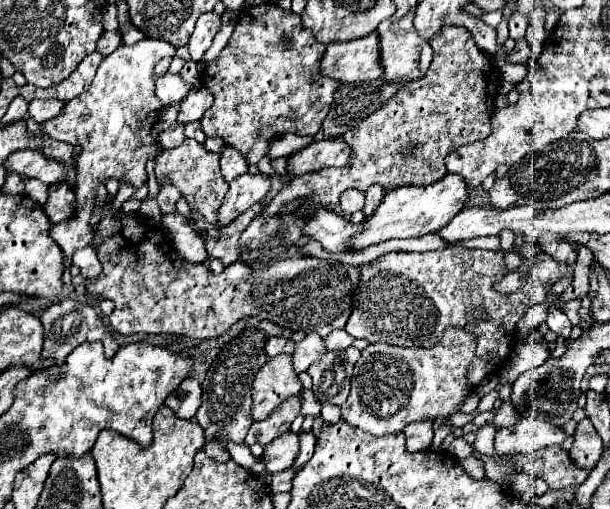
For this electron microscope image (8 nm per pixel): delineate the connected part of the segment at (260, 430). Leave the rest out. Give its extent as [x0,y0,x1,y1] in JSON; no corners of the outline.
[246,396,300,446]

